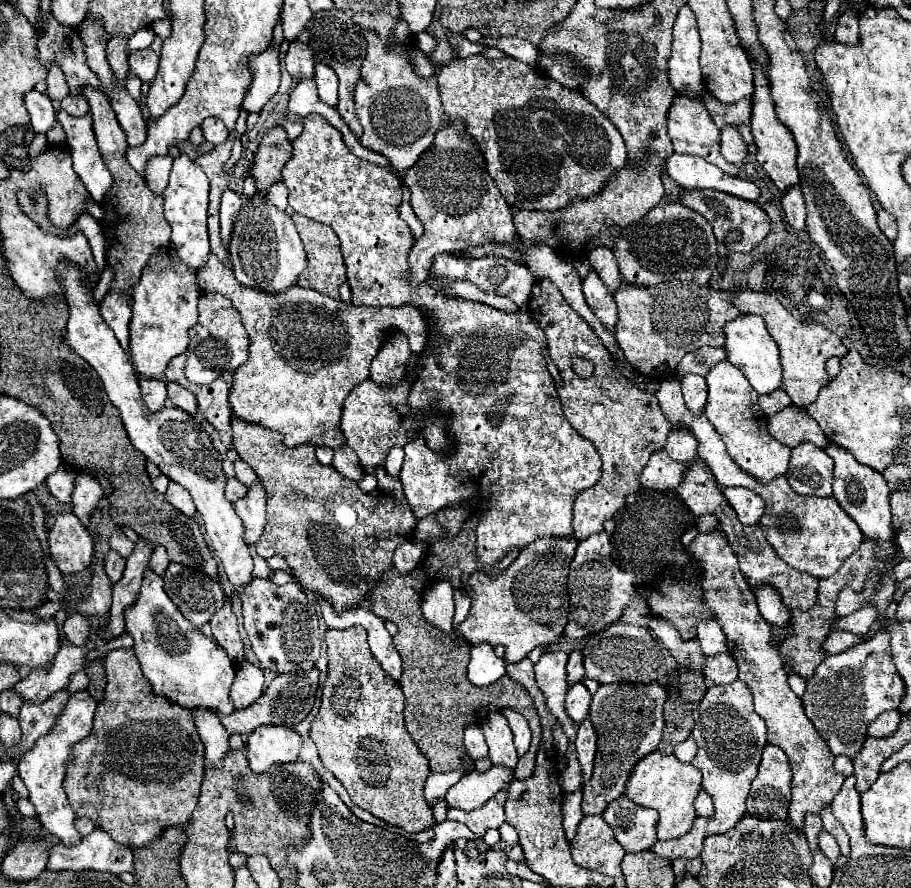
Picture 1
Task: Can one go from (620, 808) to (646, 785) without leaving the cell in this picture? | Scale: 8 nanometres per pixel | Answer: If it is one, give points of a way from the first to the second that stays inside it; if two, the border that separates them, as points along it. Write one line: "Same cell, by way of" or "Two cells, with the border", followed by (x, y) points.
Two cells, with the border (625, 794), (637, 805), (642, 805), (644, 808), (650, 807), (659, 812), (659, 822), (657, 823), (658, 840)

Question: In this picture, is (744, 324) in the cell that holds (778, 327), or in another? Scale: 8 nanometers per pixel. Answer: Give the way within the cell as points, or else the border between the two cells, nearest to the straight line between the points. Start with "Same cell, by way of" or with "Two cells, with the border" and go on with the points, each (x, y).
Two cells, with the border (742, 314), (760, 315), (765, 320), (767, 331), (769, 331), (775, 343), (777, 343), (780, 351), (783, 374), (782, 388)

